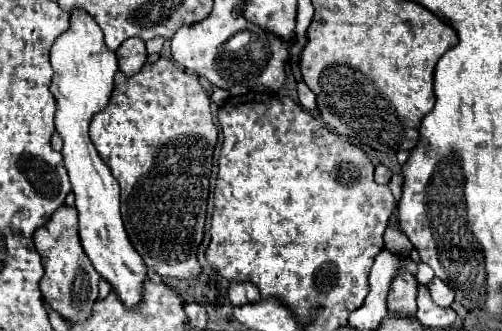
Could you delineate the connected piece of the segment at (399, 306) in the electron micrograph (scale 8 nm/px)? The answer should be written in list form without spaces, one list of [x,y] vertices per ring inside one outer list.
[[[412,273],[396,275],[392,281],[392,289],[388,295],[388,309],[398,315],[414,315],[416,313],[416,279]]]

